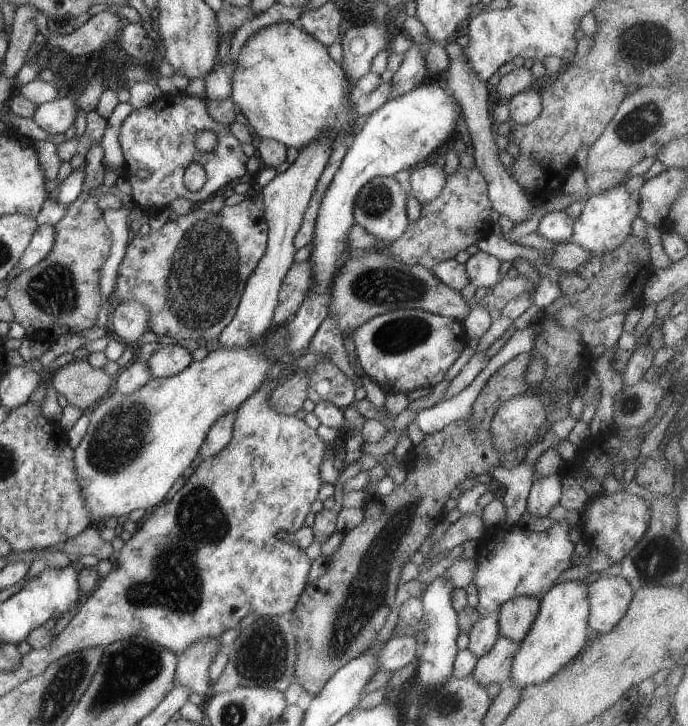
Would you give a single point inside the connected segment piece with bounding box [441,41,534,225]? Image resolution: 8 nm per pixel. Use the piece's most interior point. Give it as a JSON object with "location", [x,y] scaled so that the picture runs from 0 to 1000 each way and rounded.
{"location":[685,127]}

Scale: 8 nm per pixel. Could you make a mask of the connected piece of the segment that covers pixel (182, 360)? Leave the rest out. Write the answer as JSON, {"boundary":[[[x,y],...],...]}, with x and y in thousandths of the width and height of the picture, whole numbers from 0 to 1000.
{"boundary":[[[241,475],[224,486],[215,496],[215,504],[222,519],[249,519],[269,507],[282,496],[278,485],[257,475]]]}

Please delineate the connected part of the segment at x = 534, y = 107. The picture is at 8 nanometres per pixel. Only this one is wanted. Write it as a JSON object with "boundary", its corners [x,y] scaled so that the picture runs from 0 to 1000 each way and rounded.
{"boundary":[[[779,120],[743,132],[735,140],[741,154],[740,167],[747,172],[766,172],[776,168],[788,154],[788,136]]]}

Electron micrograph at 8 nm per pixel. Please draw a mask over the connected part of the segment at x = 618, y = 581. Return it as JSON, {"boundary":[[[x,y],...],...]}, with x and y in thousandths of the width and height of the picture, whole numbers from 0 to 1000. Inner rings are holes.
{"boundary":[[[878,793],[869,796],[856,807],[856,833],[859,837],[855,860],[863,873],[885,872],[898,855],[911,844],[923,813],[917,804],[903,793]]]}

